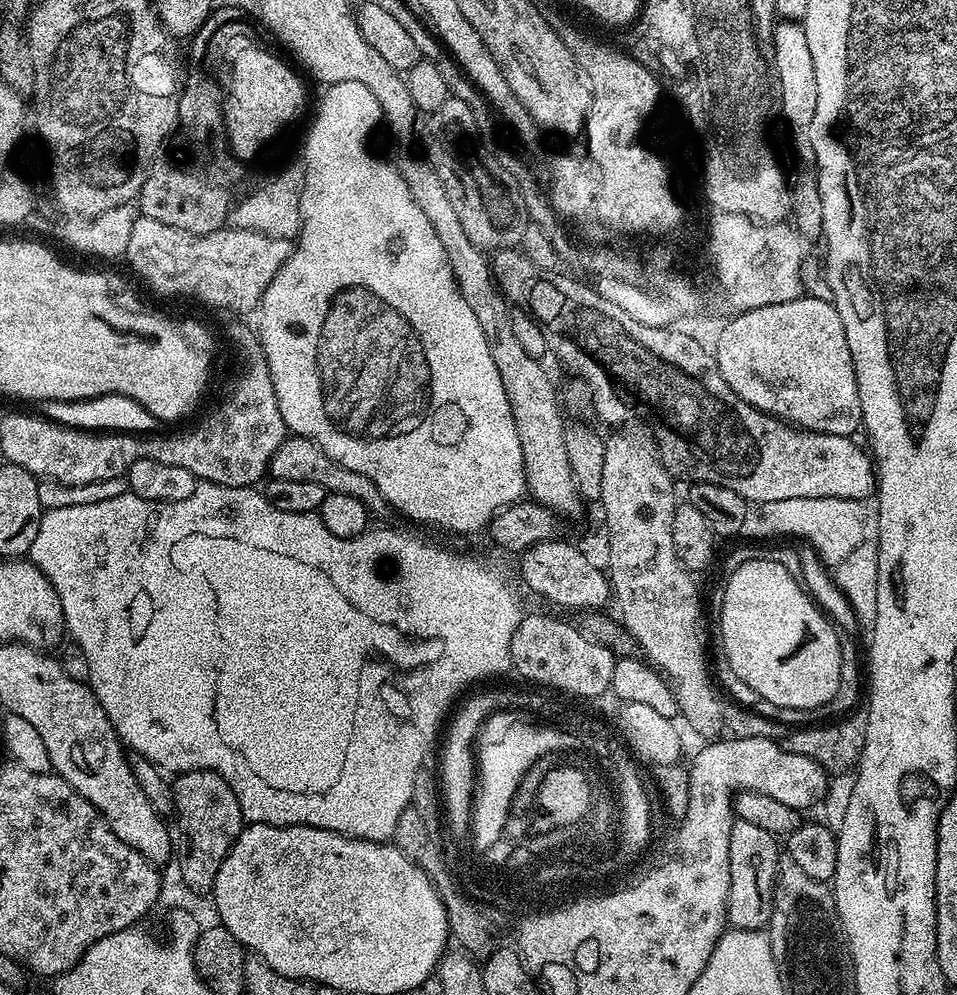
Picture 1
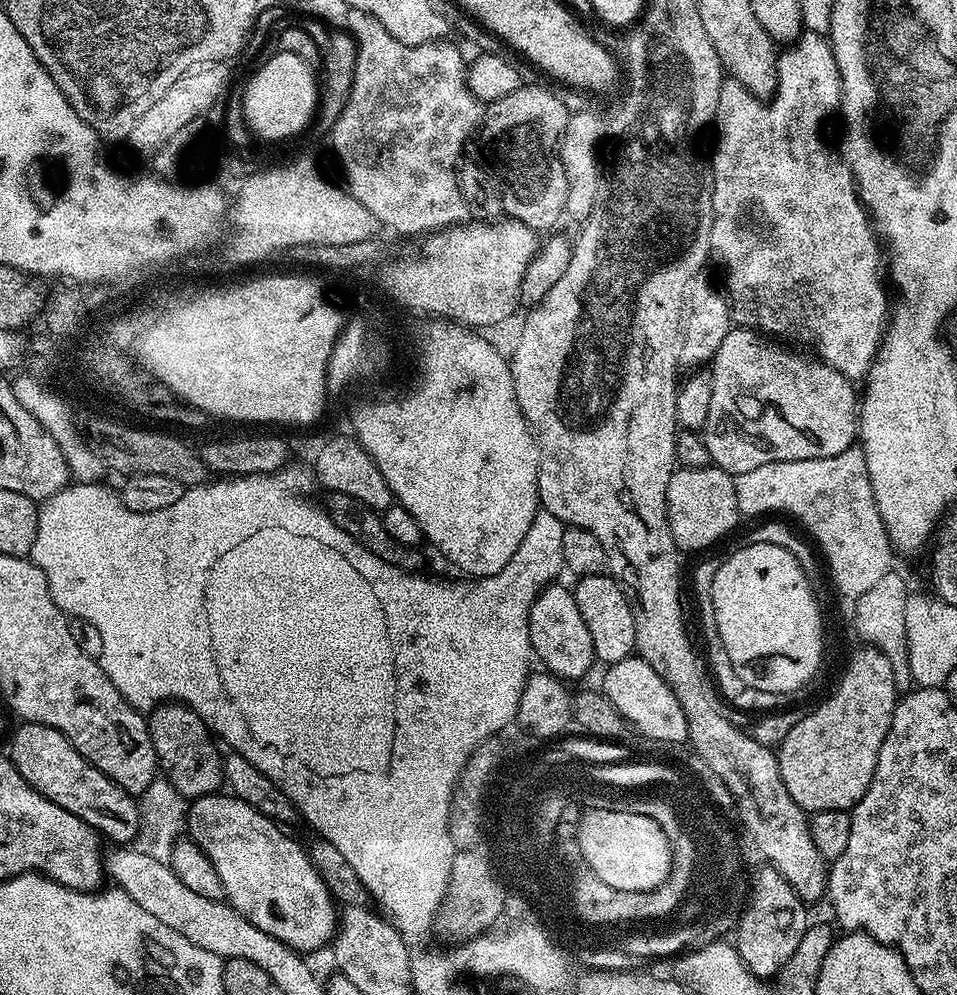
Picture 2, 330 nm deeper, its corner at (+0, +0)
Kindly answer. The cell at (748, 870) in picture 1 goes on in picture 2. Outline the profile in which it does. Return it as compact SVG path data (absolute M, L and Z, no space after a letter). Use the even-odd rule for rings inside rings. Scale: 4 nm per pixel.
M760 866L754 871L754 886L747 891L746 903L734 927L734 947L742 962L759 978L779 977L780 971L790 962L798 942L810 927L809 909L800 895L771 866Z

